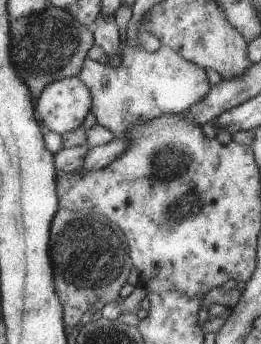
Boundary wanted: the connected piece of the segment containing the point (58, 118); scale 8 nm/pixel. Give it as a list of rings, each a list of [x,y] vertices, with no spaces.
[[[72,76],[45,87],[37,100],[35,115],[46,129],[62,135],[83,124],[92,104],[88,86],[78,76]]]

